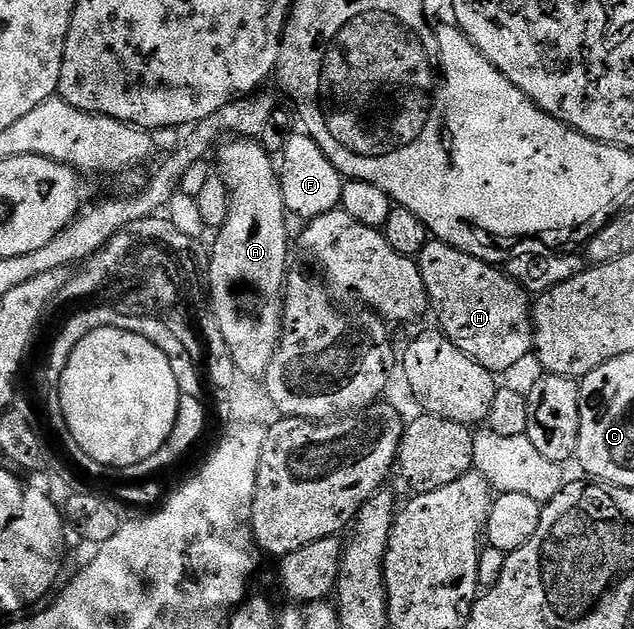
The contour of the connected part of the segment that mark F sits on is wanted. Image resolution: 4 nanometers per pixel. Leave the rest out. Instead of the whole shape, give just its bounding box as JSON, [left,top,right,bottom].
[278,132,345,222]

